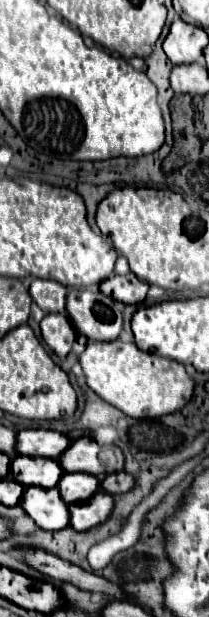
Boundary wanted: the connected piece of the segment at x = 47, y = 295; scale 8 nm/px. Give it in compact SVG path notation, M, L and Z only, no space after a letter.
M33 280L29 294L45 314L51 314L51 312L65 314L67 288L63 284L55 280Z

